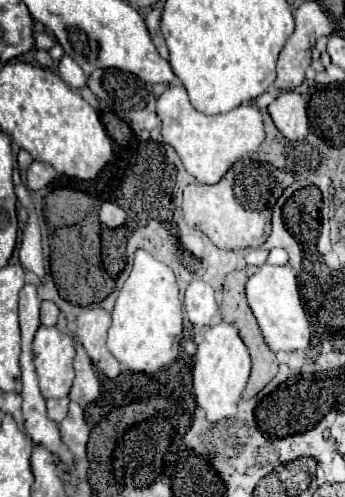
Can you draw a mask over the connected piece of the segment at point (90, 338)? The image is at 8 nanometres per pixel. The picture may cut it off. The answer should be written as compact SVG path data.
M87 307L77 317L77 337L91 357L93 365L107 377L115 379L121 373L119 361L107 349L107 331L111 327L111 313L101 307Z

